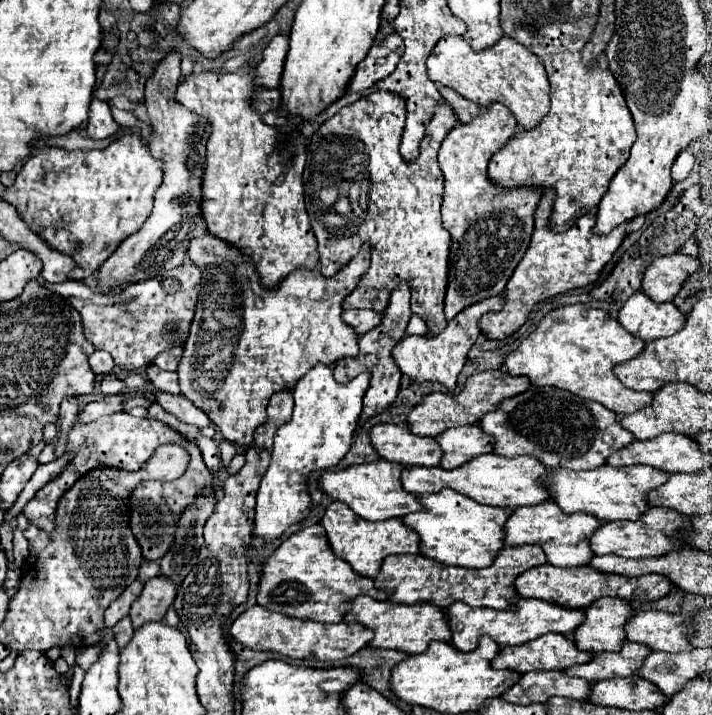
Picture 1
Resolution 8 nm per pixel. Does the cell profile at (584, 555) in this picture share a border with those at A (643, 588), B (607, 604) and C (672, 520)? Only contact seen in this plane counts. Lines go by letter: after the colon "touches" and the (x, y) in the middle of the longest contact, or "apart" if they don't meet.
A: touches (566, 566)
B: apart
C: touches (589, 539)

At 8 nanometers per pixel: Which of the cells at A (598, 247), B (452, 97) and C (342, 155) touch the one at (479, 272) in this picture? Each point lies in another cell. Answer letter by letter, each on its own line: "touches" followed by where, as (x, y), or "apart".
A: touches (529, 241)
B: touches (471, 119)
C: touches (442, 221)

